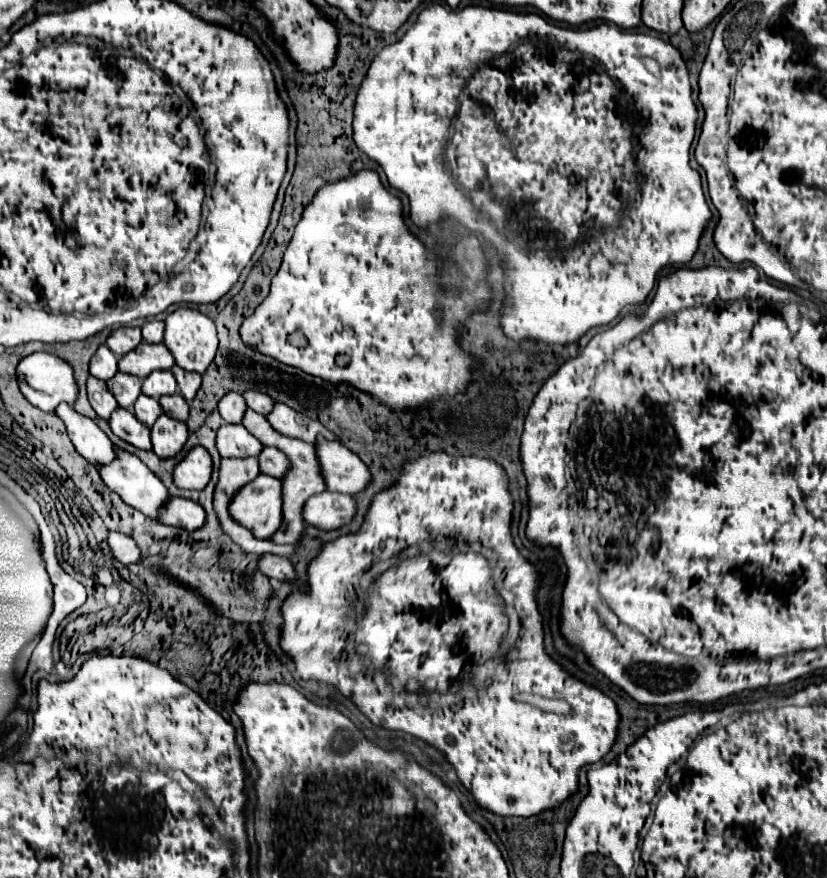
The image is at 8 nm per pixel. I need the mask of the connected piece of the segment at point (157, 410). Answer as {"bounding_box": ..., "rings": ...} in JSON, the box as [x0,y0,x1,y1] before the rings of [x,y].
{"bounding_box":[134,393,162,427],"rings":[[[142,393],[136,399],[136,403],[134,403],[134,413],[136,413],[136,417],[140,421],[144,421],[144,425],[152,427],[154,421],[156,421],[156,417],[162,413],[162,407],[160,407],[160,403],[158,403],[156,397],[148,397],[148,395]]]}

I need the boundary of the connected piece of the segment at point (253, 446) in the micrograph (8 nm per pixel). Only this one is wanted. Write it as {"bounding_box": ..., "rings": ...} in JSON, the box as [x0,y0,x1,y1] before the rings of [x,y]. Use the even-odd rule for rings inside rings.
{"bounding_box":[216,421,264,457],"rings":[[[224,421],[216,433],[216,447],[222,457],[258,457],[264,445],[242,425],[230,425]]]}

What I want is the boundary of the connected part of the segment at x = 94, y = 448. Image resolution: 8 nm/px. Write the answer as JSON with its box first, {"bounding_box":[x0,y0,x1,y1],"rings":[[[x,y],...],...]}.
{"bounding_box":[54,403,114,463],"rings":[[[60,403],[54,413],[64,421],[72,445],[84,459],[90,463],[108,463],[114,459],[112,441],[90,417],[80,415],[68,403]]]}

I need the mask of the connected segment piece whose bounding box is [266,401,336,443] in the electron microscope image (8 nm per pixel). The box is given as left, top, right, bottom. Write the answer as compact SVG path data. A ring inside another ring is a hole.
M280 401L274 403L274 409L266 415L266 419L278 433L294 439L302 439L306 443L314 443L318 435L326 439L336 439L336 435L332 435L320 421L314 421L304 413L298 413Z

